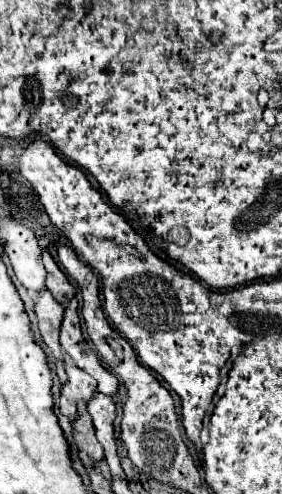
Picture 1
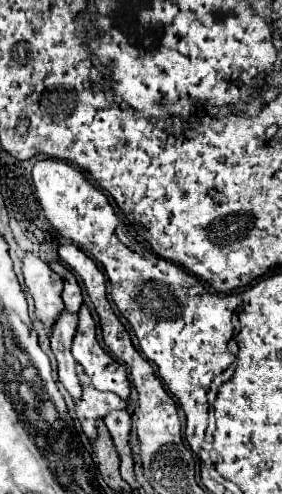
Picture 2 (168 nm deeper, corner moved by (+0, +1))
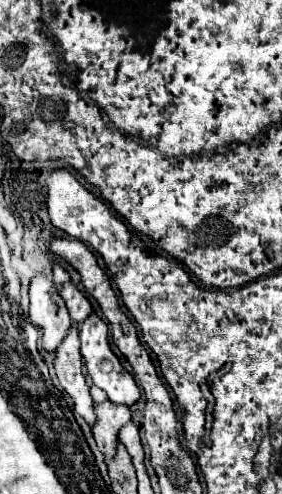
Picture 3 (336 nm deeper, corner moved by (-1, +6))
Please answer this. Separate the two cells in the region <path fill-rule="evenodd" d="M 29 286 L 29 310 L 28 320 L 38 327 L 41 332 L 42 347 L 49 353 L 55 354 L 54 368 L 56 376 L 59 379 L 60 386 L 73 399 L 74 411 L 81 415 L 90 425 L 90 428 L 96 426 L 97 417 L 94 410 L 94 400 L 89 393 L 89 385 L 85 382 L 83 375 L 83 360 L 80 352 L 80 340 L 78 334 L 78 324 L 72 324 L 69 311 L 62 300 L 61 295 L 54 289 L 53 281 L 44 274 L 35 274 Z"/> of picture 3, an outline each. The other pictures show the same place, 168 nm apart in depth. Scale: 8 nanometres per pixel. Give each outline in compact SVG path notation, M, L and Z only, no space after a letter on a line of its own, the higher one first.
M36 273L30 280L27 318L40 330L42 347L55 354L72 329L69 311L50 277Z
M72 324L68 336L56 349L54 368L60 386L73 399L74 411L81 415L90 425L96 426L97 417L94 410L94 400L89 393L89 385L83 375L83 360L80 352L78 324Z

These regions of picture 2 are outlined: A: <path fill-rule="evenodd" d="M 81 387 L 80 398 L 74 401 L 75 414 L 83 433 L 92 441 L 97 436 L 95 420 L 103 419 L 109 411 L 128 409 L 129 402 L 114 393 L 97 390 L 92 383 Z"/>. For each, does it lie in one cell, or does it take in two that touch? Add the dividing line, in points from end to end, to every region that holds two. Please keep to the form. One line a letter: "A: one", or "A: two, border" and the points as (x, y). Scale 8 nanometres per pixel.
A: one

